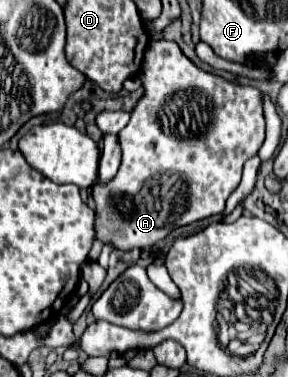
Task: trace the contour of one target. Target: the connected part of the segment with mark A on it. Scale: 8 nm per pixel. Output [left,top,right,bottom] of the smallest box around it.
[93,40,265,250]

